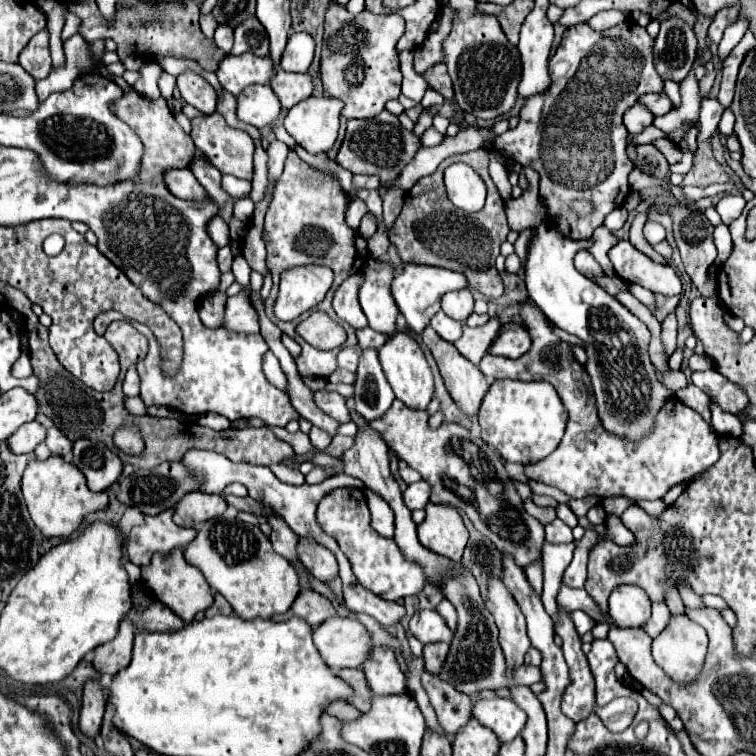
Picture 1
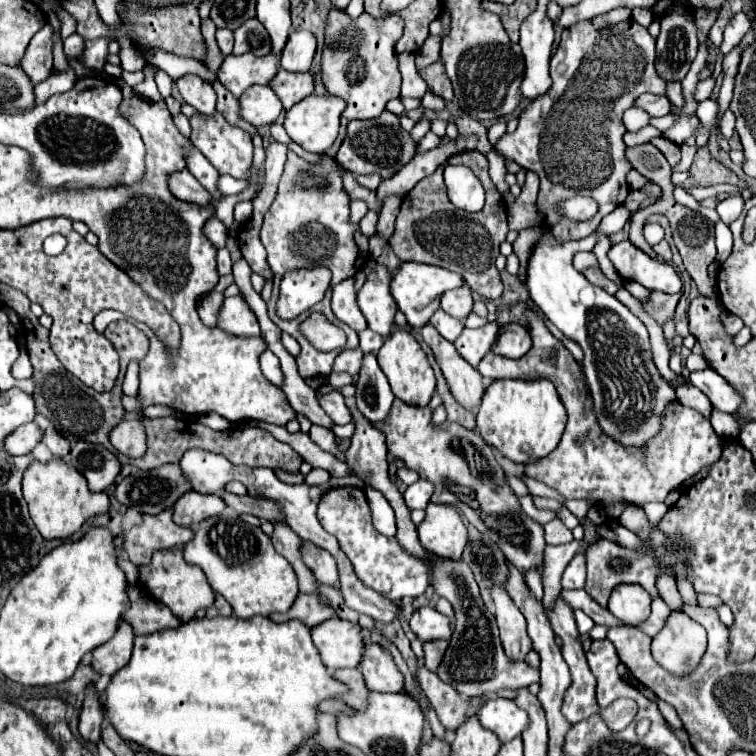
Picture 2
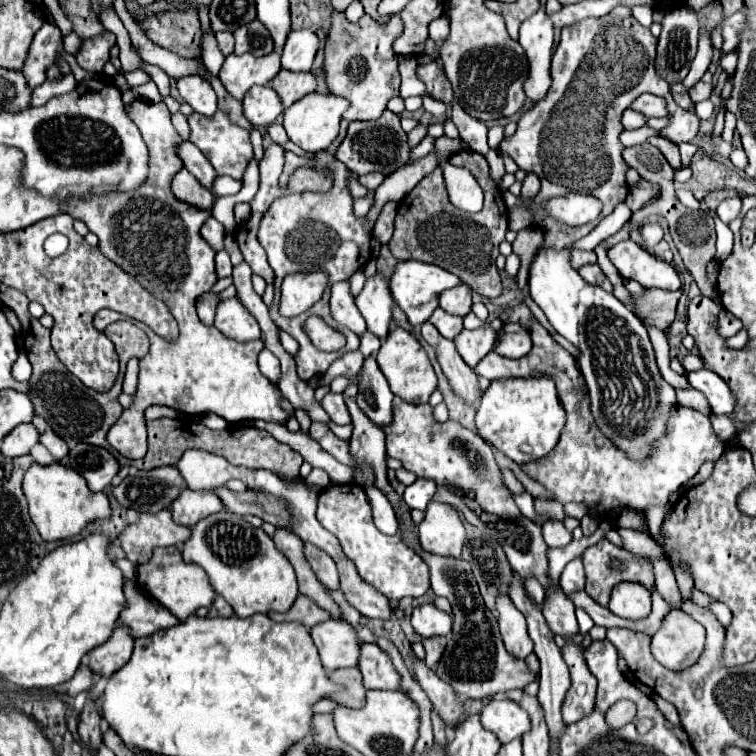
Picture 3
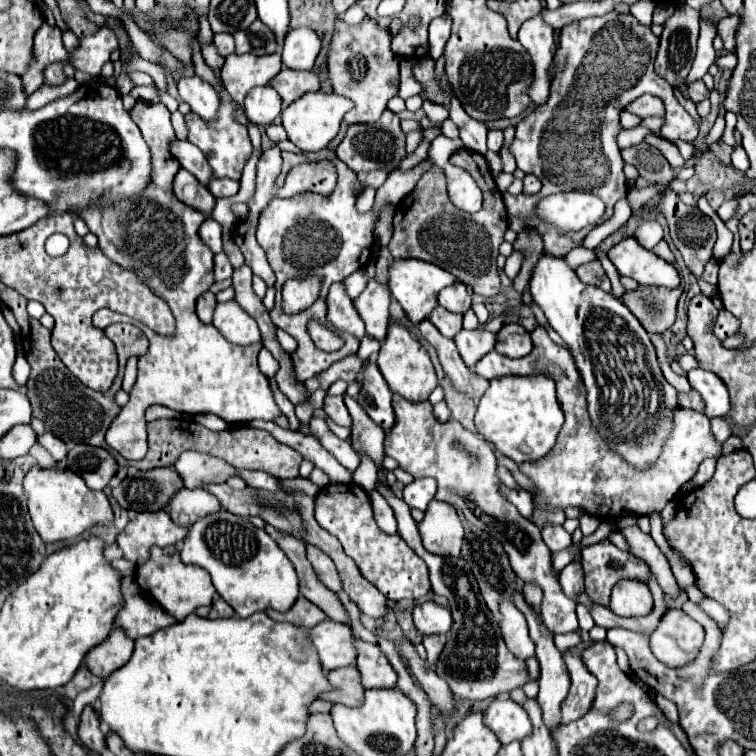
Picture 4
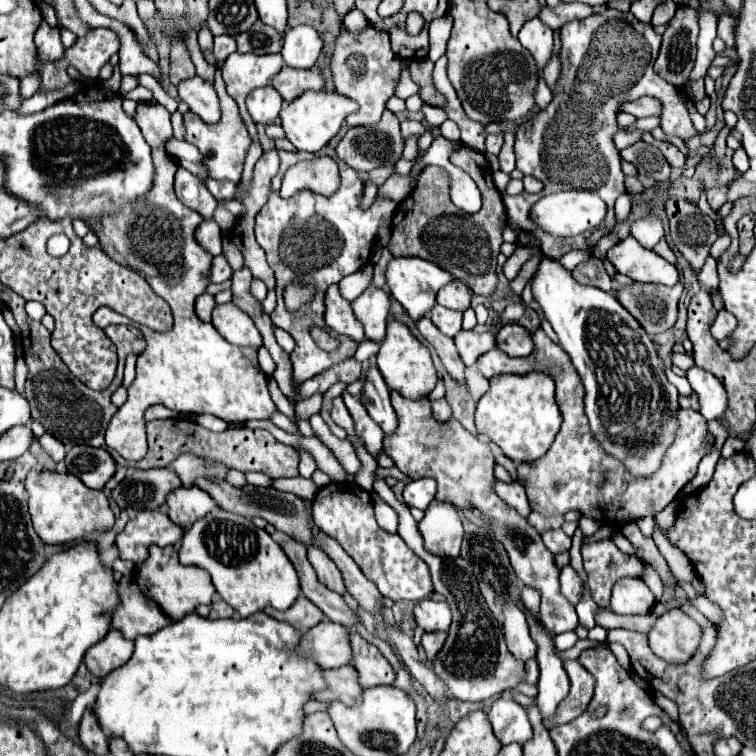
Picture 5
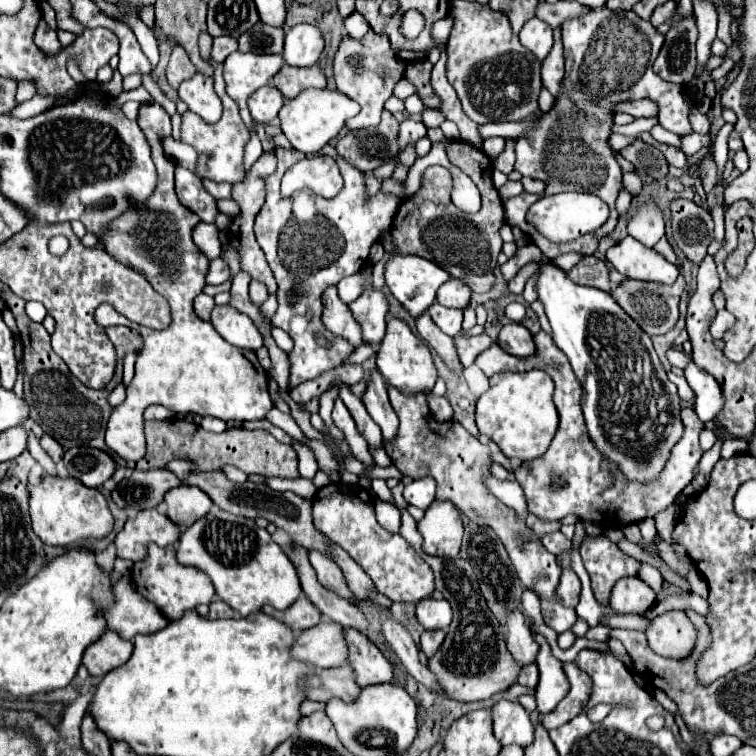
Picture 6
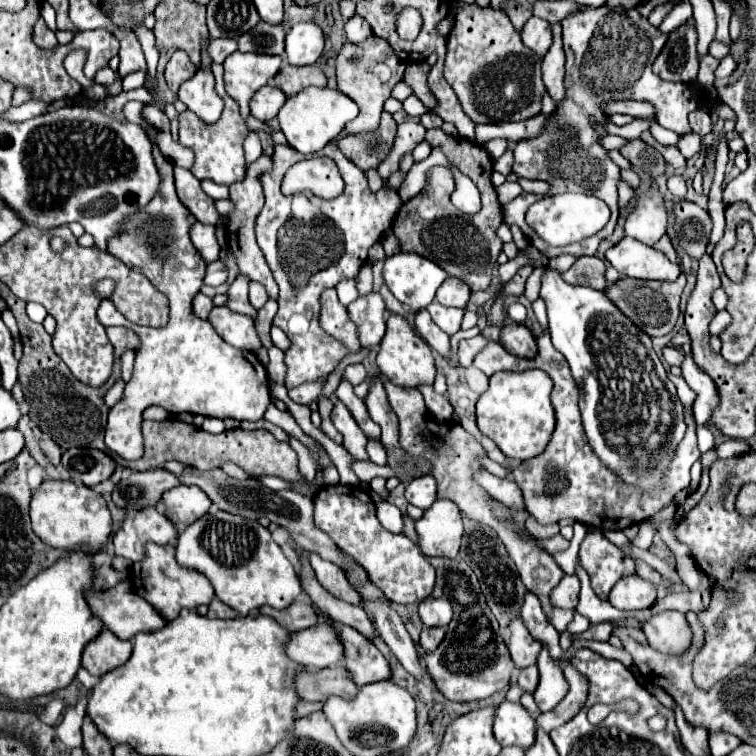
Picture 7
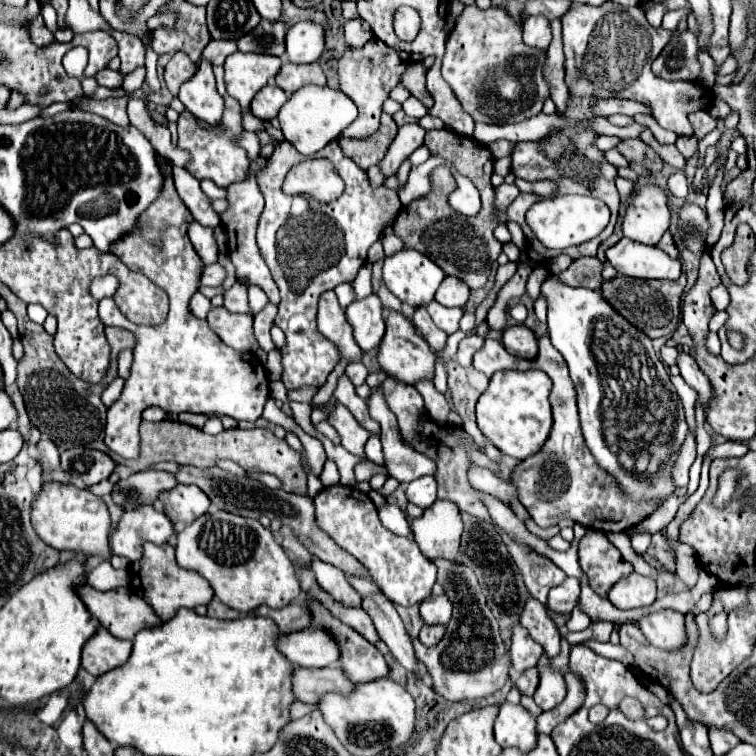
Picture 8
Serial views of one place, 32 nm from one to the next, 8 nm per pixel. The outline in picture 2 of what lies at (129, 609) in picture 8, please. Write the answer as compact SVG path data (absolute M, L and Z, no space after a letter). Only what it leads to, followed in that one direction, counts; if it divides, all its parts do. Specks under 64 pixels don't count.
M128 586L128 596L132 606L124 612L122 618L132 624L134 634L152 634L182 626L182 620L174 616L164 604L156 600L144 600L136 586Z

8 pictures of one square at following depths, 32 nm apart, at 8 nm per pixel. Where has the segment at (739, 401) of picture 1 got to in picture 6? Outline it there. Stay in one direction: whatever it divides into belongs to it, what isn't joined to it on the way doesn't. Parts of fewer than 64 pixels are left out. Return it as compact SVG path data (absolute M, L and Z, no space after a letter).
M690 362L684 370L684 376L690 384L690 388L696 394L696 414L700 416L702 422L714 420L720 412L720 408L724 406L724 396L720 390L720 384L716 382L716 378L708 372L704 372L702 368L698 368L694 362Z

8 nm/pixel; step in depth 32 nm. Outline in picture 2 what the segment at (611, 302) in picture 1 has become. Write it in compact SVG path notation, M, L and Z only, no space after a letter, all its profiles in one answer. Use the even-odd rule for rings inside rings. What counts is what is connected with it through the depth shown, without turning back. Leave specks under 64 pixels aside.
M544 226L540 230L542 236L534 244L528 260L526 286L530 298L556 328L582 346L582 370L588 378L594 412L602 430L626 446L640 446L660 430L660 414L666 404L676 398L674 388L666 384L652 362L648 330L622 302L588 282L576 268L562 268L572 266L572 258L578 250L592 248L596 234L580 242L556 244L556 240L544 232ZM632 358L640 358L642 364L636 368Z

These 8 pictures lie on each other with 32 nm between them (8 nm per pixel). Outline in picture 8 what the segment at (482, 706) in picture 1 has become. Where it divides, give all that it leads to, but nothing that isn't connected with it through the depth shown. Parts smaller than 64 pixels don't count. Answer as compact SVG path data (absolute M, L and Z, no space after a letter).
M504 702L494 722L494 736L502 748L516 746L526 754L538 742L536 718L522 704Z

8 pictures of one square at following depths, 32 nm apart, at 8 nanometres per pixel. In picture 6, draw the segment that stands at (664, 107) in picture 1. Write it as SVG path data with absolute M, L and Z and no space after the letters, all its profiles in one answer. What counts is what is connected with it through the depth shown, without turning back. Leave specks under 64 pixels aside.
M634 100L634 102L620 102L616 108L616 112L626 112L632 114L634 118L642 118L642 116L658 116L658 104L654 100Z

